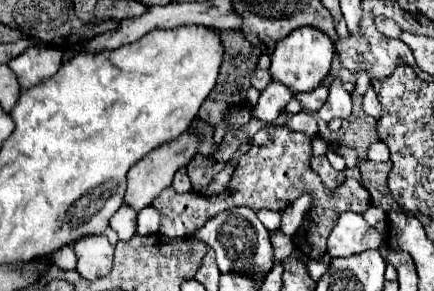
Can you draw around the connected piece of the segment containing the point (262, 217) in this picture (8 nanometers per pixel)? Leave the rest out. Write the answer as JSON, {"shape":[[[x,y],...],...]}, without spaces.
{"shape":[[[258,210],[256,216],[258,216],[258,220],[266,226],[266,230],[270,230],[270,232],[280,228],[280,216],[282,216],[282,214],[272,212],[272,210]]]}

